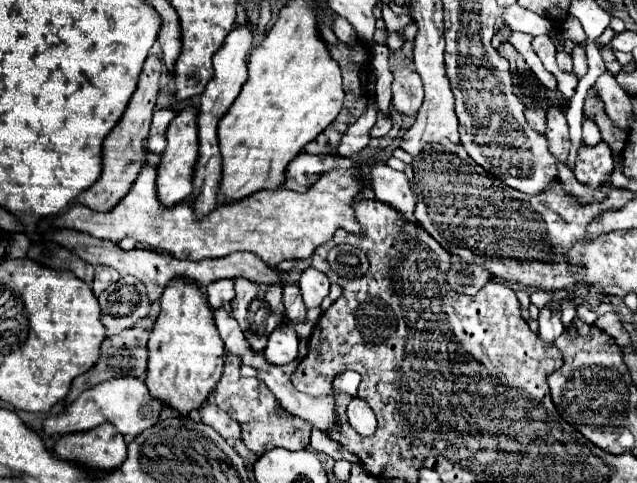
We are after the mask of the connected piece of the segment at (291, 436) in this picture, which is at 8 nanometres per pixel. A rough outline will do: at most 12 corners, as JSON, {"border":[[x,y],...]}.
{"border":[[228,353],[216,405],[242,427],[256,455],[306,449],[310,427],[292,427],[268,387]]}

